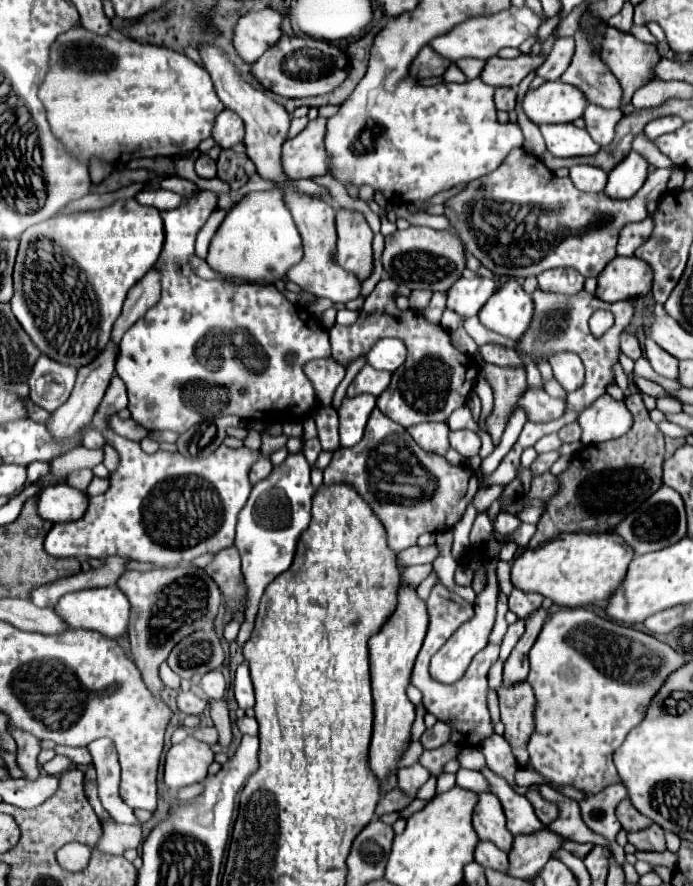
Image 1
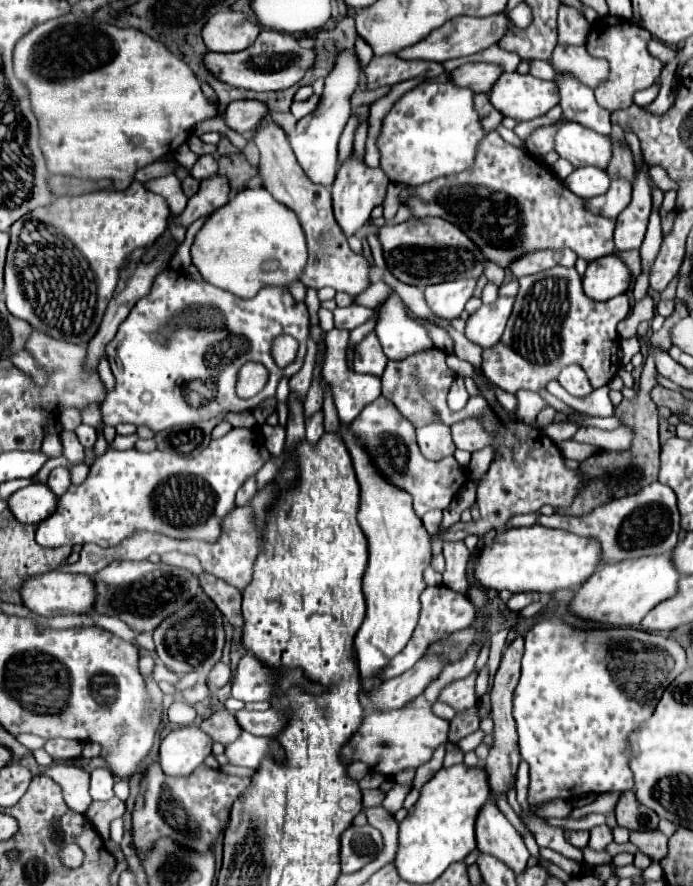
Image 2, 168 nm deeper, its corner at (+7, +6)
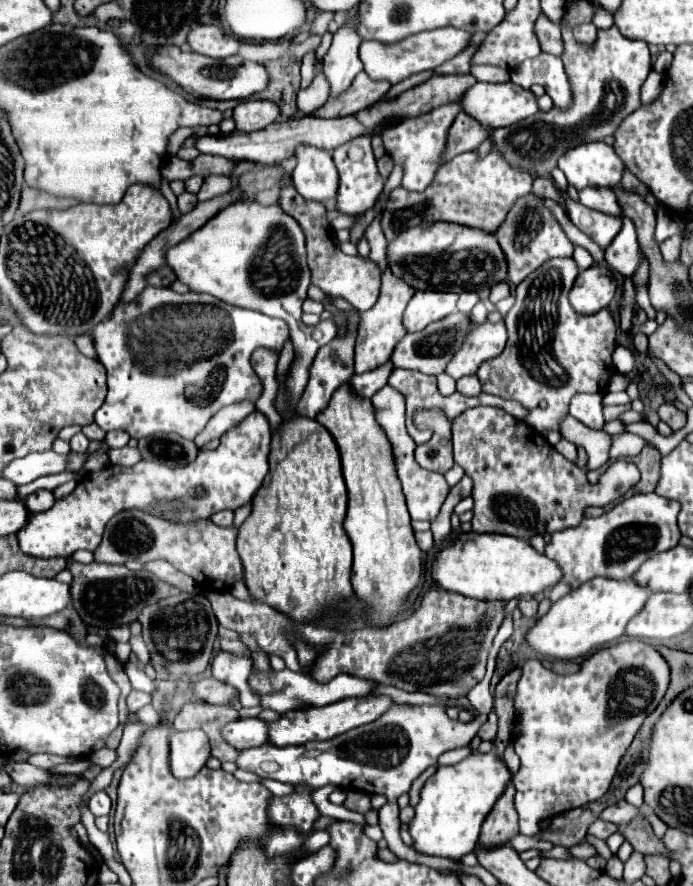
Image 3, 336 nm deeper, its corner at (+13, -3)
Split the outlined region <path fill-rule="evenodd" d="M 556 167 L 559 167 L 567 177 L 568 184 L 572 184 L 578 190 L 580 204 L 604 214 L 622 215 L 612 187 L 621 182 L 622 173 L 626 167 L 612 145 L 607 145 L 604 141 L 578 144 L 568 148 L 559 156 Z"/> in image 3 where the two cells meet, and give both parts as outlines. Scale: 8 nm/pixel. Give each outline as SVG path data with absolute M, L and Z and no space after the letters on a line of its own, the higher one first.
M604 141L586 142L568 148L559 156L556 167L576 190L585 187L612 188L621 182L626 168L612 145Z
M585 187L578 191L580 204L598 210L604 214L622 215L619 204L612 188L607 187Z

